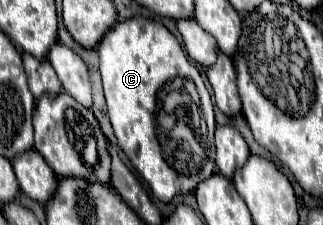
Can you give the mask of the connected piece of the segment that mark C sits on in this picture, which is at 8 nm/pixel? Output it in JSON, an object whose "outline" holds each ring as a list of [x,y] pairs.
{"outline":[[[143,16],[129,18],[125,22],[115,24],[107,36],[99,42],[97,48],[101,56],[101,80],[103,80],[103,92],[107,100],[107,116],[113,126],[115,138],[119,148],[127,154],[133,168],[139,172],[139,176],[147,182],[151,194],[161,202],[171,202],[173,196],[181,192],[177,184],[177,172],[173,172],[171,166],[161,156],[161,146],[157,142],[155,134],[155,104],[157,104],[157,92],[159,88],[179,76],[179,78],[191,78],[199,92],[199,108],[203,110],[203,116],[207,120],[209,138],[215,130],[215,116],[213,116],[213,102],[205,88],[205,82],[199,74],[199,70],[189,62],[187,54],[183,52],[177,38],[159,22]]]}

